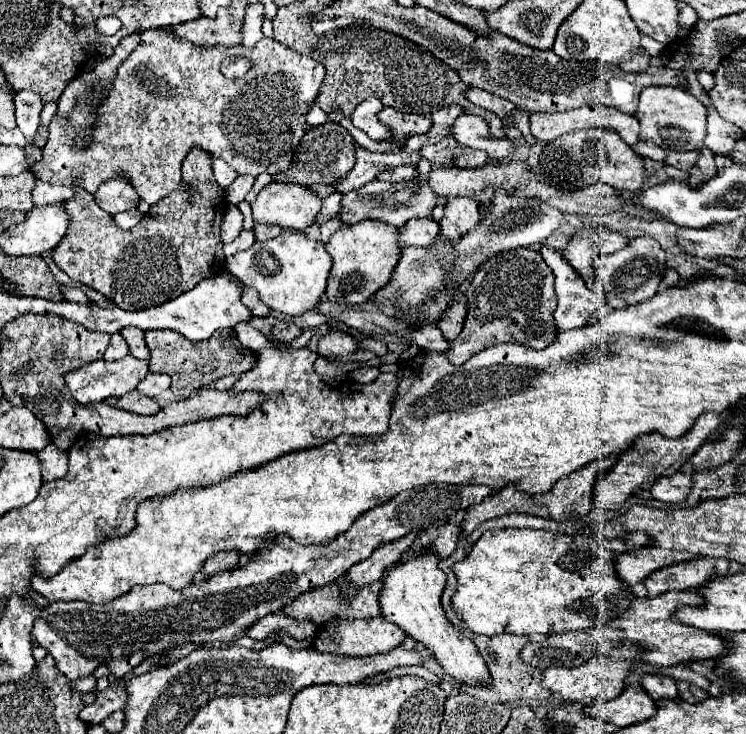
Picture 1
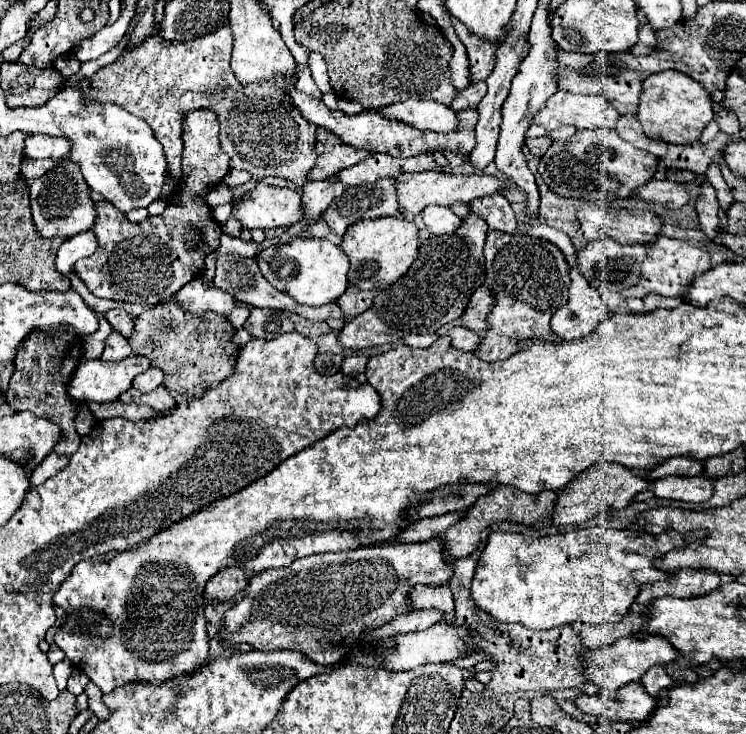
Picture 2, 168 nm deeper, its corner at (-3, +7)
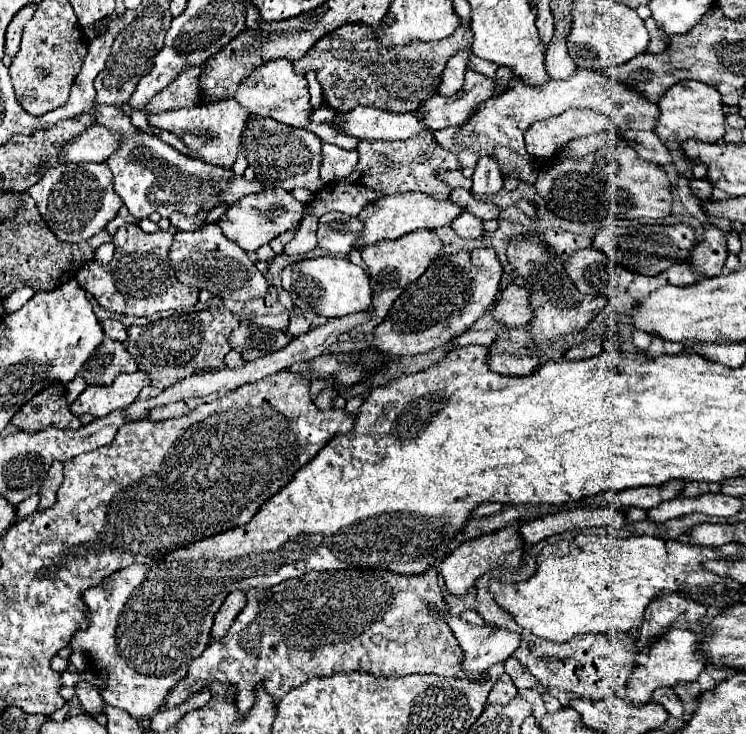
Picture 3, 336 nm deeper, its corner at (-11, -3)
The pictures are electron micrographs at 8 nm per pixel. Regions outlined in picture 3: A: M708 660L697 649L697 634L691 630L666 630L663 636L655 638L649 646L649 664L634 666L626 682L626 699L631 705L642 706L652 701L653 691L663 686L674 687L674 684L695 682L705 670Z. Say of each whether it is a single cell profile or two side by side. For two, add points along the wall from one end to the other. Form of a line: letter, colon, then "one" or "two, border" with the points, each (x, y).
A: one

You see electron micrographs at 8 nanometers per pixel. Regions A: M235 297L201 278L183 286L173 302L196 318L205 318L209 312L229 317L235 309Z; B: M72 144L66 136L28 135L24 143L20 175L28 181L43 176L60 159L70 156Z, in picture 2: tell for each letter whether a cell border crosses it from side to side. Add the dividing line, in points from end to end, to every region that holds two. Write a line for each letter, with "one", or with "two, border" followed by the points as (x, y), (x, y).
A: one
B: two, border (24, 157), (50, 157), (58, 160)

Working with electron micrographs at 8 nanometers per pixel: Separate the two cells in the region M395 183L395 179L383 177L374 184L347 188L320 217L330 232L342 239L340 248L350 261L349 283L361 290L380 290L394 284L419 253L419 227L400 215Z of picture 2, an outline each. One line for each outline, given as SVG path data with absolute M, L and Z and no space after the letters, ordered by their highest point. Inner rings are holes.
M383 177L374 184L347 188L343 195L333 200L327 210L321 214L320 219L330 228L330 232L343 239L348 227L360 220L371 220L384 217L400 217L399 204L395 191L395 179Z
M402 216L360 220L348 227L340 244L350 261L349 283L361 290L380 290L394 284L415 262L419 247L418 225Z

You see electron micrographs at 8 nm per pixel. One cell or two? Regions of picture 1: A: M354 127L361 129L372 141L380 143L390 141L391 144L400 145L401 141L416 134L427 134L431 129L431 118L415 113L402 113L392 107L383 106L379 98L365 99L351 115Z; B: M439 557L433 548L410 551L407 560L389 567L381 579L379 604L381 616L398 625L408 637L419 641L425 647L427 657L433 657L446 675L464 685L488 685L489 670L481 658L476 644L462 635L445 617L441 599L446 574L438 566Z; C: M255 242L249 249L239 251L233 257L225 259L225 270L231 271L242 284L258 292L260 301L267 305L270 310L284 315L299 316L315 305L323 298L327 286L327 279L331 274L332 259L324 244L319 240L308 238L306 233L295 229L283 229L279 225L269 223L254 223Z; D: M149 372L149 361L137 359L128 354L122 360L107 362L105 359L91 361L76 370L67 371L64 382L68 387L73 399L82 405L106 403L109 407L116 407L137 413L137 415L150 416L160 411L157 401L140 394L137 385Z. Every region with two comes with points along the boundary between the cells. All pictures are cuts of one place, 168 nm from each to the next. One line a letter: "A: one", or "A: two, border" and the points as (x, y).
A: two, border (384, 106), (377, 113), (377, 116), (392, 132), (388, 140)
B: one
C: two, border (283, 230), (266, 240), (255, 241)
D: two, border (136, 390), (132, 389), (119, 396), (107, 397), (102, 402)

